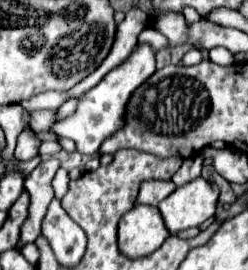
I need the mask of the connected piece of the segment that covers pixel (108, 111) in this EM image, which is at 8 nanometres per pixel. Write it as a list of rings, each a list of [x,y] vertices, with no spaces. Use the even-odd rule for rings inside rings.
[[[138,45],[136,51],[130,53],[130,57],[118,65],[116,69],[112,69],[94,89],[90,89],[80,101],[76,111],[64,119],[58,121],[50,127],[50,133],[56,133],[60,137],[68,137],[76,143],[76,151],[83,155],[96,155],[102,141],[108,139],[110,135],[114,135],[114,131],[120,131],[124,127],[124,115],[126,115],[126,103],[130,101],[130,95],[136,91],[136,87],[140,87],[152,73],[156,71],[156,59],[154,59],[154,51],[150,49],[150,45]]]

